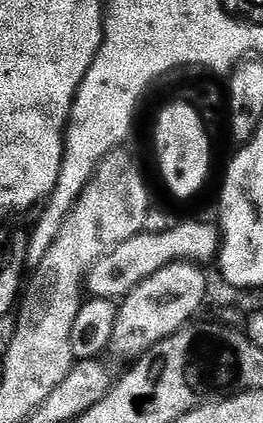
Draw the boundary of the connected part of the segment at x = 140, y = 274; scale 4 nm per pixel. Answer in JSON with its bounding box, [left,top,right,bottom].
[85,220,221,300]

